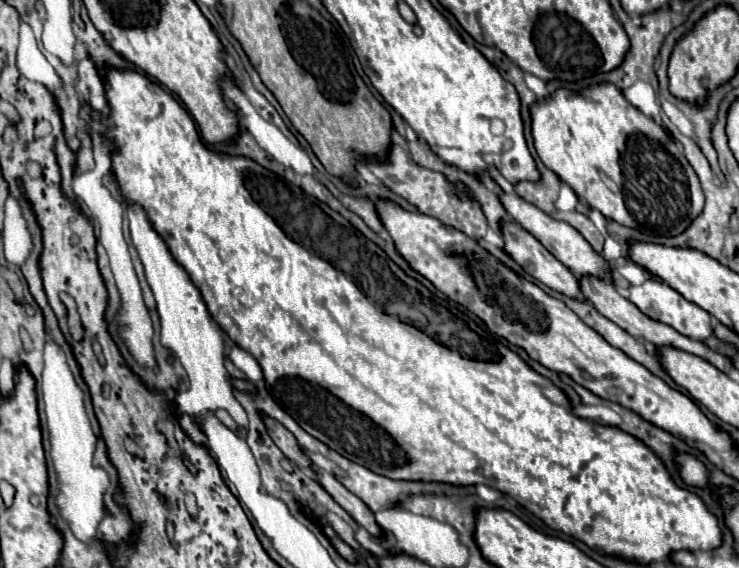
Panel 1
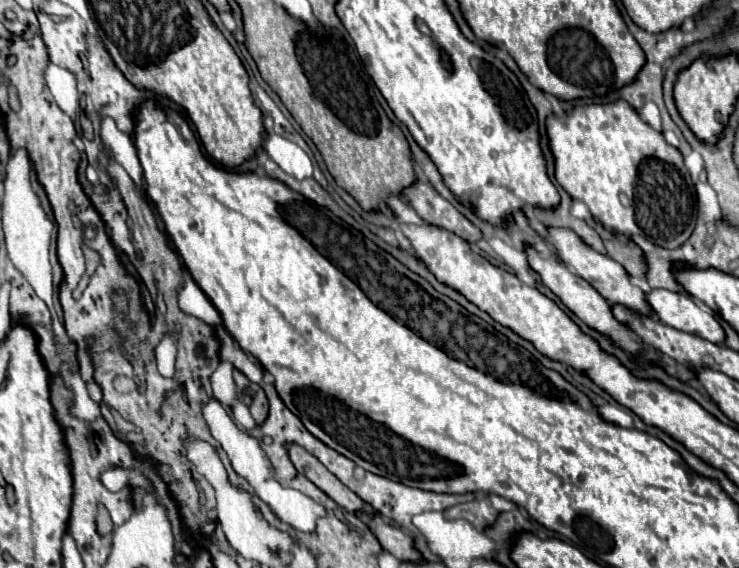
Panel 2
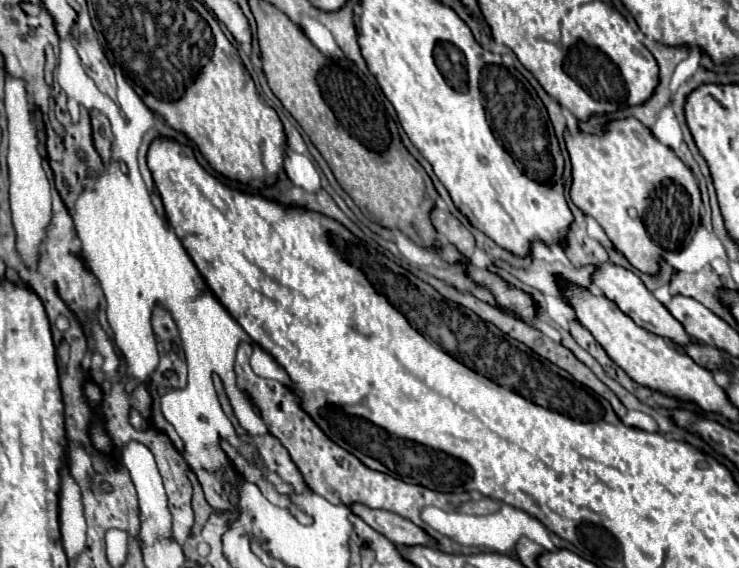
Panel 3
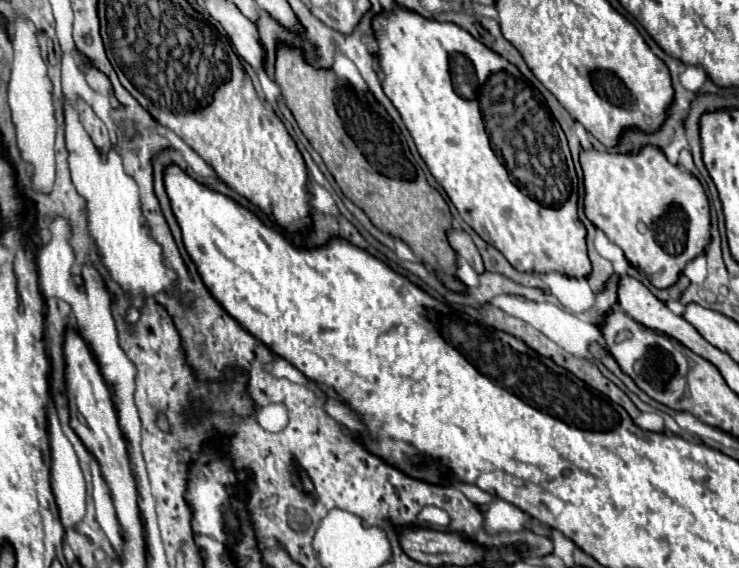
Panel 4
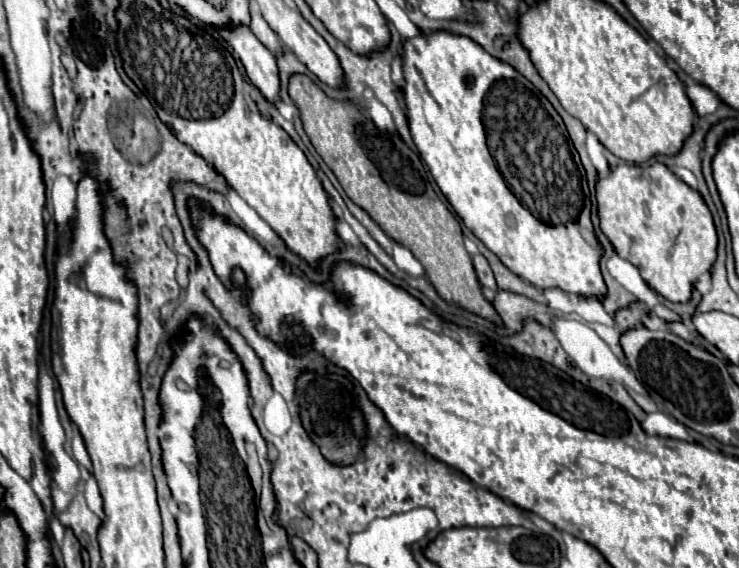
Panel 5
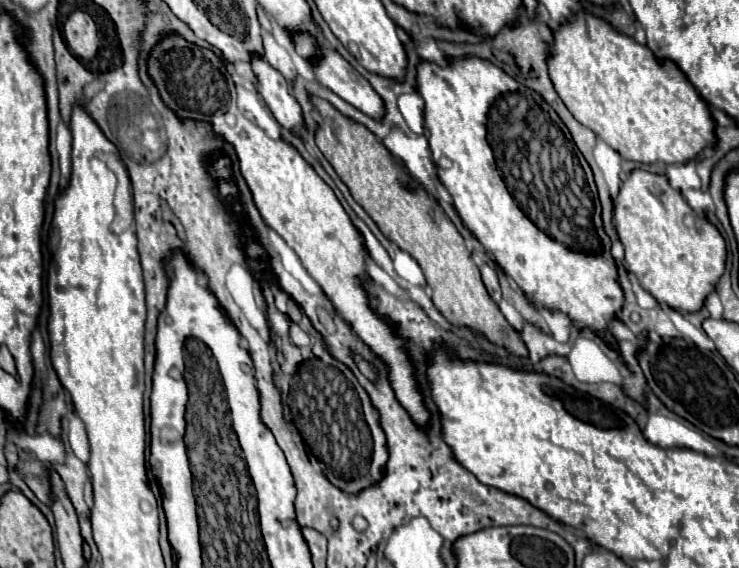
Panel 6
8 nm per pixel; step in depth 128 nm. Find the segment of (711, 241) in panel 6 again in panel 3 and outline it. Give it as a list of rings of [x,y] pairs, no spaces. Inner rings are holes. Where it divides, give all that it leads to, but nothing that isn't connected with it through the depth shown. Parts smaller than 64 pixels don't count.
[[[634,116],[610,120],[602,136],[584,132],[572,136],[570,132],[564,132],[564,142],[572,162],[572,202],[604,228],[614,248],[622,252],[634,268],[646,274],[656,274],[658,260],[662,258],[662,254],[686,246],[700,222],[702,200],[690,168],[680,160],[680,156],[672,148],[664,146],[658,138],[654,138],[654,134]]]

